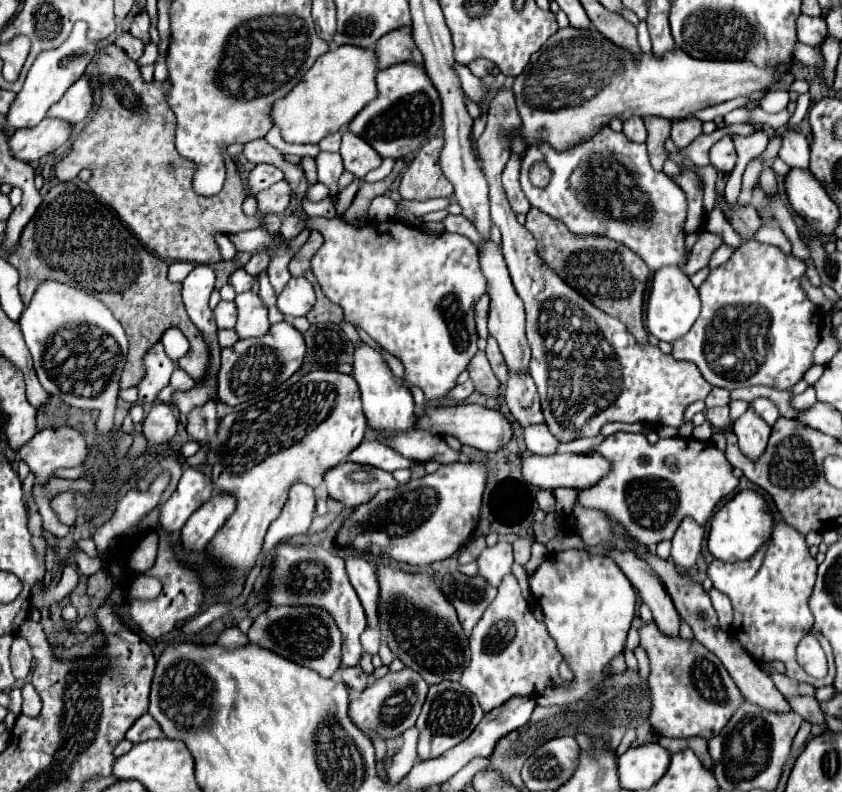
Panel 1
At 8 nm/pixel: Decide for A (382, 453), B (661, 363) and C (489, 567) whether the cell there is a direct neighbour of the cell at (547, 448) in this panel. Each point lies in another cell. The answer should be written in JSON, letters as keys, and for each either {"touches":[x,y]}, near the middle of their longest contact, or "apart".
{"A":"apart","B":{"touches":[551,433]},"C":"apart"}

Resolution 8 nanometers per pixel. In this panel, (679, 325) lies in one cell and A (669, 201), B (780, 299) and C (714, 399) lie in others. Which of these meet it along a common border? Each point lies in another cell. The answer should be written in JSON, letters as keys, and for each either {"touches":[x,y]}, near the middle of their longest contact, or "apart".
{"A":{"touches":[666,265]},"B":{"touches":[695,319]},"C":"apart"}

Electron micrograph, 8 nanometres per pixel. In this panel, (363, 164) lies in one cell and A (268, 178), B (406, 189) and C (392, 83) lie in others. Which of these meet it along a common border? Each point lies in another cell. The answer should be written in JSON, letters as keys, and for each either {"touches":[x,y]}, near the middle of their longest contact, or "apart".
{"A":"apart","B":"apart","C":{"touches":[365,141]}}

